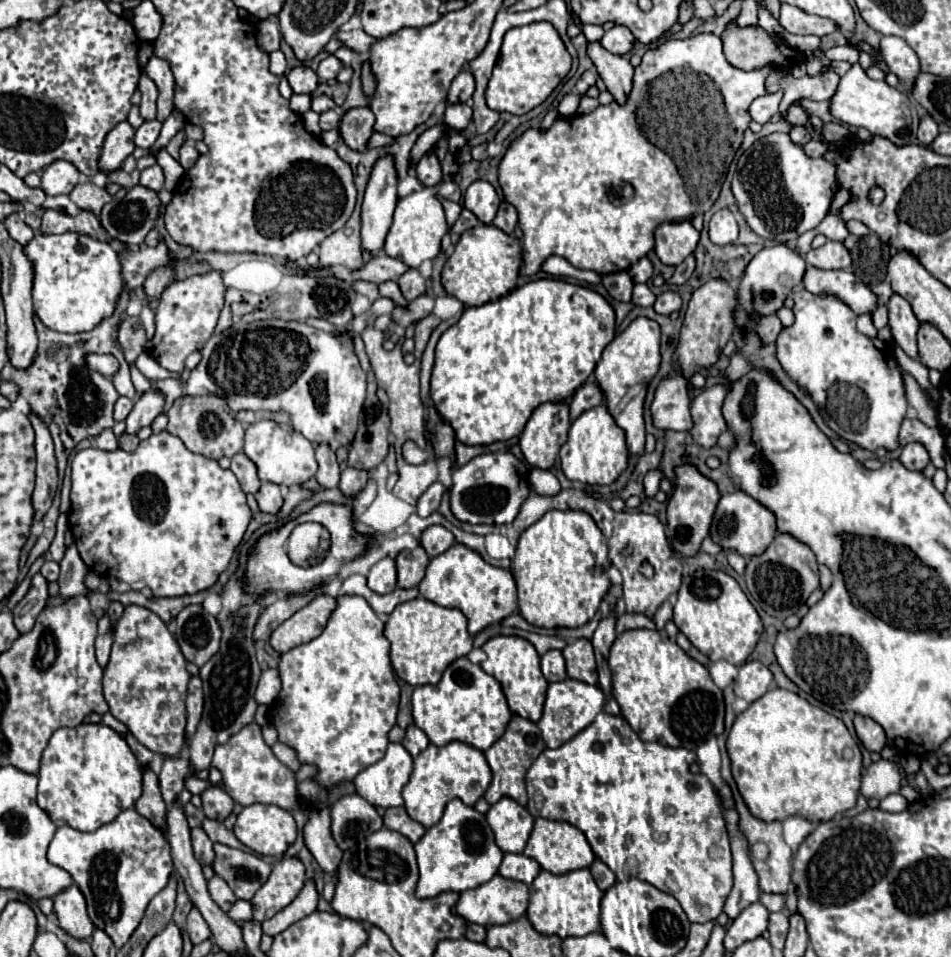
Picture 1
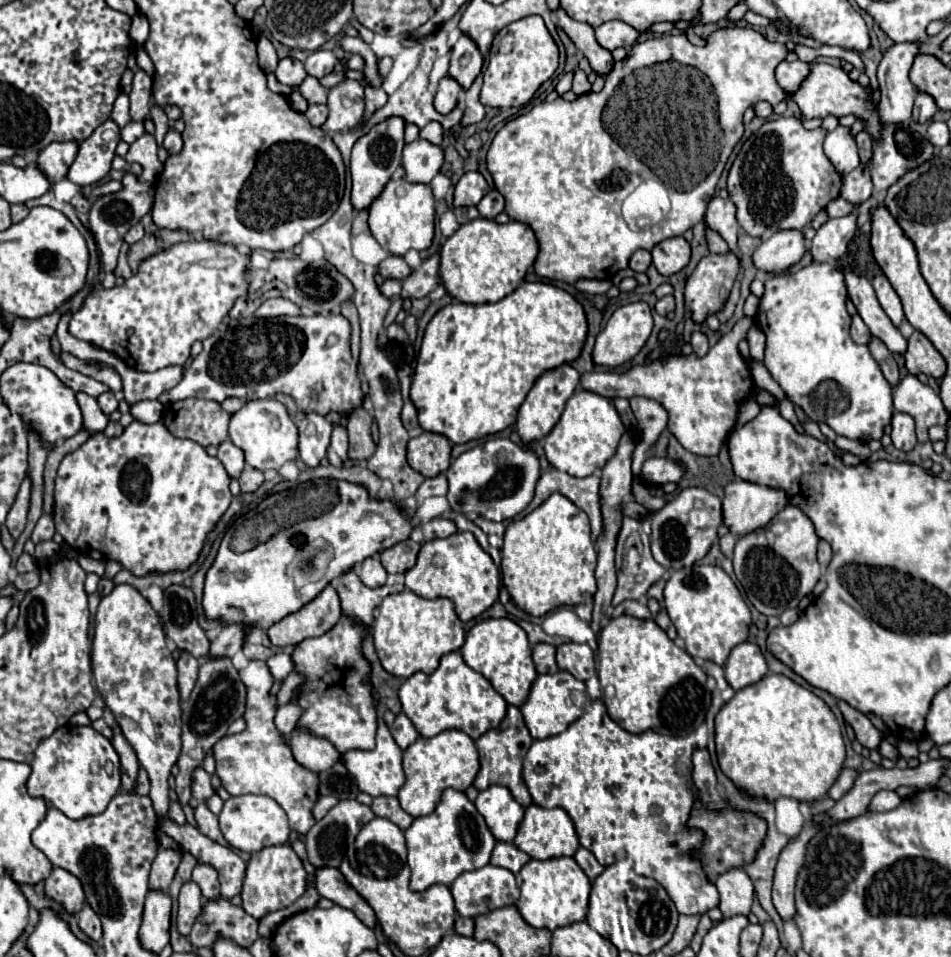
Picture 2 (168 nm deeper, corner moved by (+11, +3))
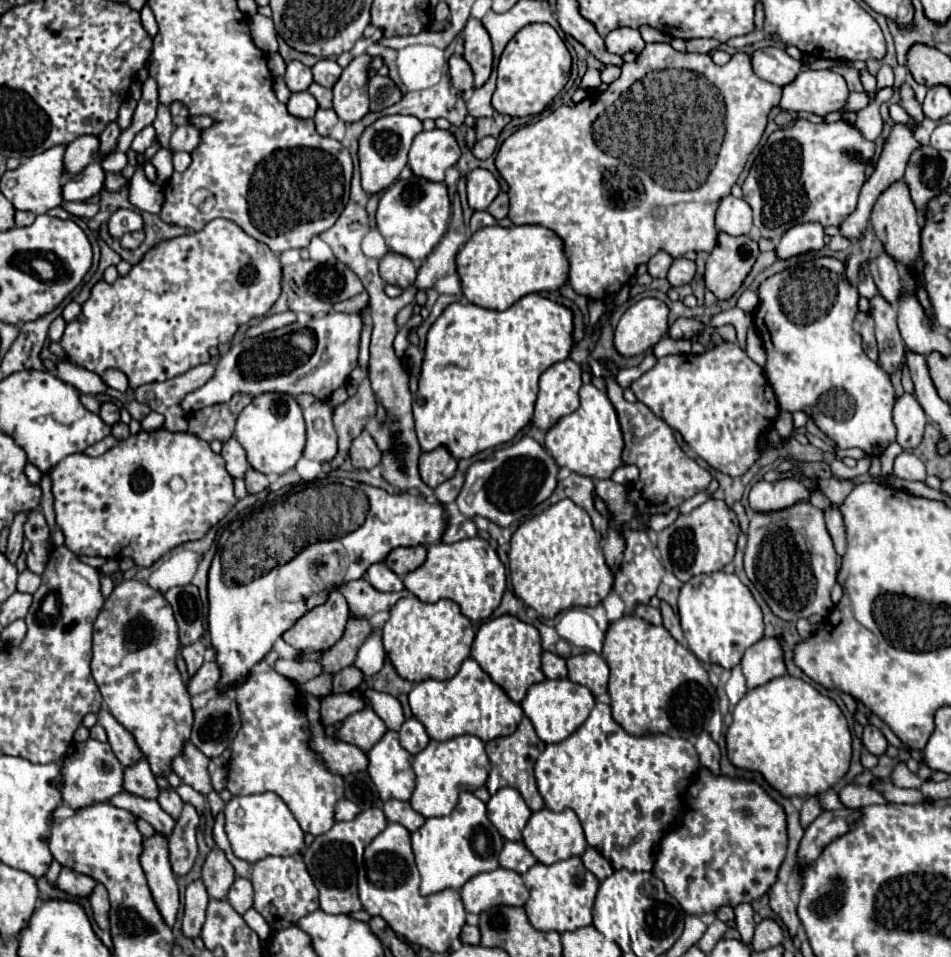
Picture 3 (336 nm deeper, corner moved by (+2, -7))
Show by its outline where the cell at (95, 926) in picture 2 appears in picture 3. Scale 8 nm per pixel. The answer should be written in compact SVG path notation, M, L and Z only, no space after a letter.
M97 885L89 899L91 899L91 909L93 909L95 923L99 925L99 929L109 931L109 899L107 899L107 889L103 885Z

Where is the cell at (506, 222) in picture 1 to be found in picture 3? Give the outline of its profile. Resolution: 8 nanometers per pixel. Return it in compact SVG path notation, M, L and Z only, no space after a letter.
M499 193L499 195L495 197L495 201L487 207L487 213L493 215L497 221L505 219L507 213L509 213L509 197L507 197L507 193Z

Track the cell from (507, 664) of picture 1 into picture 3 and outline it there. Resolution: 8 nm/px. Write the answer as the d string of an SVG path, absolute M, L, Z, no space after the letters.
M511 615L495 617L495 619L483 623L471 645L471 657L479 663L479 667L485 673L489 673L489 677L515 703L521 703L525 699L531 685L541 683L545 679L545 675L541 671L541 655L543 655L543 649L541 649L539 631L533 625L523 623Z

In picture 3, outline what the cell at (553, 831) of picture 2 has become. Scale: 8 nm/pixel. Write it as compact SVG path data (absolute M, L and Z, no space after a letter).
M545 807L533 813L531 819L527 821L527 827L523 829L523 843L533 853L533 857L543 865L551 865L555 861L569 859L569 857L581 857L581 853L585 853L587 849L583 827L571 809L555 813Z

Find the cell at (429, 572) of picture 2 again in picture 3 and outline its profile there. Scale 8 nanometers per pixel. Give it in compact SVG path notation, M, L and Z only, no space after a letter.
M465 539L451 545L435 543L429 547L425 563L403 577L405 589L413 593L423 603L435 603L439 599L451 599L461 607L461 613L473 623L489 619L491 613L499 607L505 593L505 567L499 561L495 549L481 539Z

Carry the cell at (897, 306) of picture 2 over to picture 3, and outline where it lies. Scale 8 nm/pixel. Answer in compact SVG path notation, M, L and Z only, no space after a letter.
M881 253L879 257L871 259L867 267L875 279L881 297L885 297L891 305L895 305L897 293L901 293L901 269L897 267L897 263L887 253Z

